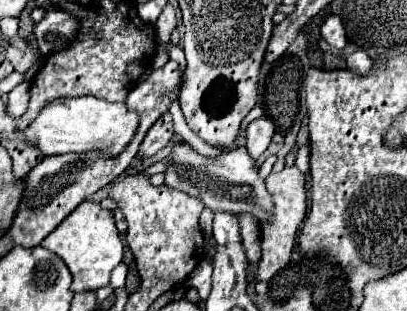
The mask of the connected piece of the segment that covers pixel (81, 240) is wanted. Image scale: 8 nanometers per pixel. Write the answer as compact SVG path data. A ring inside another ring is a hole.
M85 200L81 202L71 216L67 216L43 242L43 248L55 252L67 264L73 284L73 292L93 292L109 284L109 276L113 268L123 260L123 244L119 240L119 232L109 210L103 210L97 202Z

